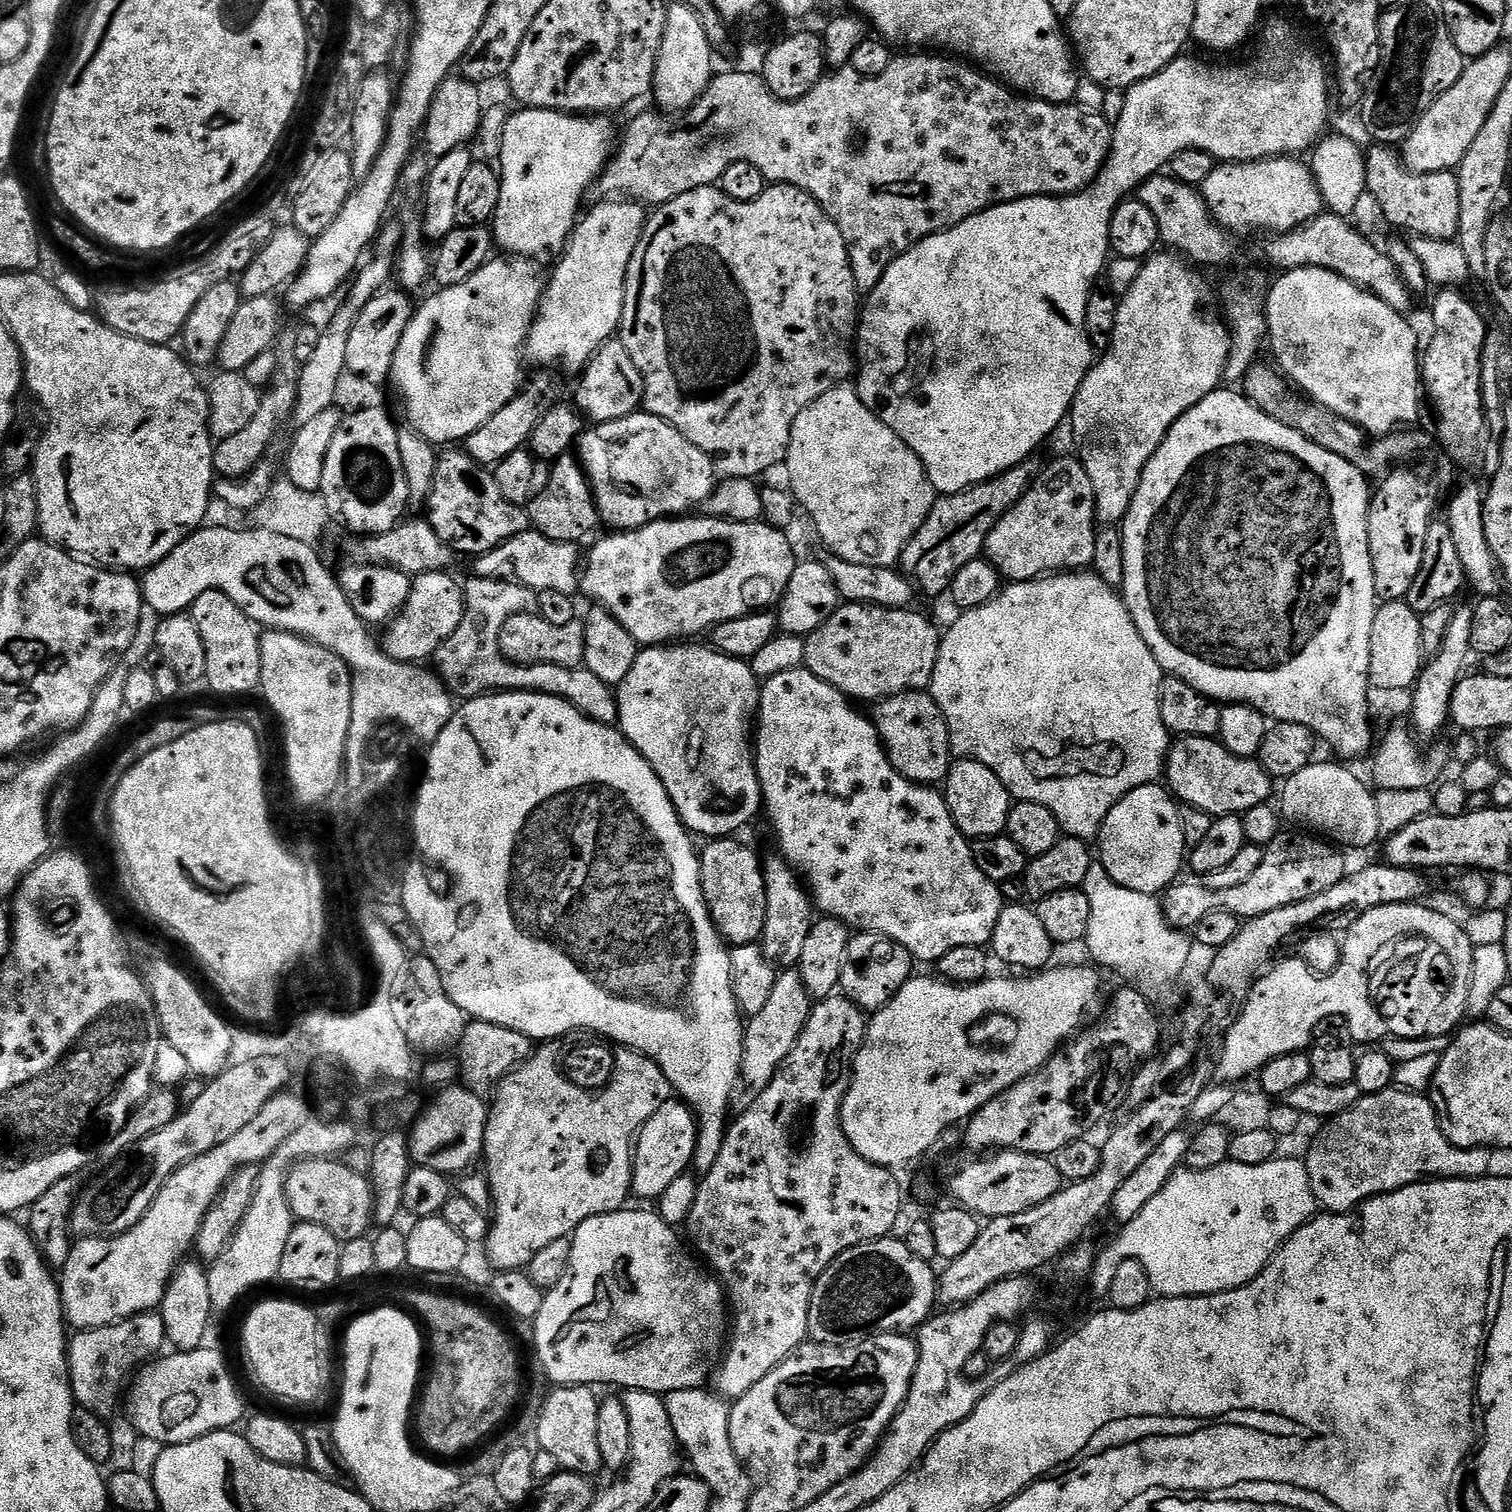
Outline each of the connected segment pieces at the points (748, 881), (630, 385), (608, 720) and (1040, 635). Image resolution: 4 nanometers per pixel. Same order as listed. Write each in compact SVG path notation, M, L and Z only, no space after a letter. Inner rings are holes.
M716 838L709 844L712 845L706 850L703 849L700 857L700 872L704 897L708 902L712 920L729 945L755 944L763 937L766 926L766 882L761 857L756 857L754 849L739 844L736 838Z
M613 338L603 344L588 361L588 366L583 369L580 378L580 389L576 392L574 404L589 421L605 424L611 420L626 418L632 412L641 411L644 403L642 374L638 374L634 358L626 354L626 346L620 339Z
M478 575L471 577L472 581L469 584L463 585L464 590L464 617L462 622L458 626L458 630L454 630L454 634L450 634L450 638L446 642L442 642L442 646L436 651L434 657L435 671L438 673L441 680L444 681L448 686L448 691L455 694L460 698L475 698L485 694L495 694L497 692L511 692L513 690L527 690L530 692L549 692L551 696L561 696L566 702L570 702L576 709L581 712L582 715L588 717L590 720L597 720L600 724L615 725L620 719L620 711L616 705L616 692L614 691L613 685L602 682L602 678L598 678L598 674L589 672L587 670L573 670L570 668L554 668L551 666L521 666L518 664L511 664L508 659L502 654L500 649L500 635L502 634L502 626L510 617L516 612L522 612L525 610L532 610L537 607L538 596L533 589L527 588L524 584L517 584L515 580L495 580L494 578L482 578Z
M1065 570L1034 580L1021 579L1019 583L1009 588L1008 585L1001 587L993 600L967 609L949 626L948 632L946 628L938 650L938 662L934 666L930 695L936 699L946 718L952 751L957 757L990 766L1017 801L1038 802L1038 806L1046 806L1046 810L1058 818L1061 829L1067 835L1092 842L1099 837L1103 820L1113 806L1131 791L1147 784L1155 785L1165 775L1170 733L1162 722L1160 689L1164 686L1166 673L1154 658L1150 646L1146 646L1130 610L1124 605L1123 595L1107 580L1097 576L1095 571Z

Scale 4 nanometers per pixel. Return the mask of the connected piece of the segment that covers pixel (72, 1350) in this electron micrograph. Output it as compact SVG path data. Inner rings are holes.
M156 1310L105 1328L77 1331L68 1342L68 1373L77 1405L98 1416L107 1417L108 1412L115 1410L119 1400L121 1403L122 1393L133 1373L149 1363L159 1353L156 1351L165 1347L165 1344L164 1323Z

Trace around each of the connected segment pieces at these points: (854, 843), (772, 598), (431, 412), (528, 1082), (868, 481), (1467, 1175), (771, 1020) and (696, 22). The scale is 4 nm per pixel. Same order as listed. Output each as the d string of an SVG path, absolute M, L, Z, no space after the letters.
M806 666L786 670L786 674L774 674L769 680L763 681L760 690L758 723L754 728L754 759L756 773L760 779L762 808L765 813L768 811L768 820L772 823L776 844L780 847L779 855L787 860L806 881L815 907L819 911L821 908L821 913L835 916L837 920L848 925L849 929L860 932L881 932L902 942L902 946L906 946L906 950L910 950L910 954L917 961L938 962L944 955L957 950L958 947L991 945L994 928L998 926L998 918L1006 903L1000 892L999 883L986 878L986 874L978 870L978 862L974 862L972 845L968 837L963 836L958 830L943 795L935 787L916 784L906 779L901 772L896 771L888 757L888 749L881 741L880 729L855 707L859 708L833 684L818 678Z
M700 514L697 520L692 518L665 518L656 520L653 524L642 526L638 530L616 530L612 536L604 536L589 552L586 552L586 563L582 568L582 592L585 592L590 599L596 600L599 607L607 609L612 616L618 618L626 630L635 638L637 645L640 646L668 646L681 638L696 638L699 632L707 633L722 622L730 622L734 618L748 616L757 610L768 610L773 606L779 605L784 597L786 586L790 582L790 574L794 574L798 563L798 556L792 553L792 544L788 541L787 531L773 528L765 522L756 520L743 520L734 522L733 520L718 520L715 516Z
M529 258L504 259L508 260L490 259L486 262L486 266L482 266L482 270L478 270L478 274L466 278L466 282L458 282L458 286L436 290L436 293L421 308L419 305L413 311L410 326L406 326L406 334L402 334L402 342L398 342L398 350L394 354L394 366L390 377L391 387L396 387L396 392L400 395L401 402L404 403L404 412L408 415L407 423L416 428L418 434L422 434L437 446L443 446L443 444L448 444L444 446L456 446L459 445L456 444L459 440L460 443L467 441L468 436L474 434L474 430L486 426L486 422L490 422L490 418L494 418L494 414L498 414L498 410L502 410L521 391L520 359L522 361L525 359L528 332L532 329L532 323L536 321L540 301L544 299L546 276L545 273L544 276L540 273L541 265L537 261Z
M569 1034L561 1036L558 1040L545 1040L527 1060L513 1068L495 1089L496 1101L491 1101L490 1104L483 1154L483 1159L488 1160L486 1175L492 1187L492 1207L494 1209L486 1241L493 1269L503 1271L527 1269L528 1263L532 1261L532 1256L538 1254L538 1250L550 1246L550 1242L563 1236L571 1237L578 1225L589 1220L591 1216L605 1216L608 1212L619 1212L627 1205L624 1203L627 1202L628 1196L630 1197L632 1192L634 1141L642 1125L650 1118L654 1118L654 1114L658 1114L658 1110L662 1110L664 1103L673 1099L674 1093L672 1083L668 1081L664 1071L650 1057L643 1056L641 1052L635 1052L633 1048L623 1046L613 1047L612 1057L608 1057L604 1044L603 1039L589 1038L584 1034Z
M841 386L822 394L822 398L806 406L806 410L794 418L786 461L788 480L792 483L790 491L796 504L812 515L831 555L871 568L891 568L932 513L938 493L929 482L918 454L914 454L914 450L910 450L910 446L906 446L890 426L882 423L865 406L855 387L848 387Z
M1393 1086L1381 1092L1361 1095L1360 1103L1350 1106L1342 1114L1323 1125L1316 1141L1308 1148L1306 1163L1310 1186L1321 1209L1333 1212L1351 1212L1359 1209L1365 1200L1381 1196L1425 1180L1478 1180L1489 1175L1493 1153L1487 1148L1459 1148L1446 1138L1438 1110L1427 1095L1409 1092Z
M784 970L776 977L774 991L766 1002L766 1010L758 1010L747 1021L744 1029L744 1058L740 1067L742 1088L749 1092L749 1097L760 1095L776 1076L776 1072L786 1062L790 1050L798 1042L802 1030L812 1012L814 997L808 991L804 973L799 970Z
M682 2L669 3L666 30L662 34L662 46L658 50L658 62L652 79L651 95L656 96L655 107L668 114L687 112L713 78L712 55L712 43L706 38L706 30L698 14Z

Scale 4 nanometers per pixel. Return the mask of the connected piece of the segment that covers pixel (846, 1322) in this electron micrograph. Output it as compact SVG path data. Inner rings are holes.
M885 1238L883 1240L871 1240L865 1244L854 1246L850 1250L846 1250L838 1258L834 1258L834 1262L830 1262L830 1266L822 1274L822 1278L818 1278L818 1282L812 1291L810 1298L810 1314L808 1315L808 1335L811 1343L814 1344L850 1344L857 1340L867 1340L870 1336L880 1336L884 1332L898 1332L901 1334L912 1334L919 1329L920 1325L925 1324L933 1315L934 1309L938 1304L938 1272L932 1269L933 1265L927 1260L918 1258L918 1254L914 1254L910 1250L910 1246L903 1240L893 1238Z

